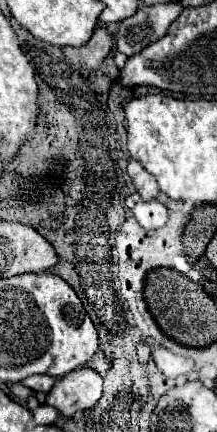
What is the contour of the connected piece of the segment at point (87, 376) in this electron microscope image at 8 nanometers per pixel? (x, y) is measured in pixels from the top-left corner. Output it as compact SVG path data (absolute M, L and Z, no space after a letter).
M78 368L56 380L48 392L46 404L60 410L62 416L72 416L78 410L92 408L102 396L102 376L94 368Z

